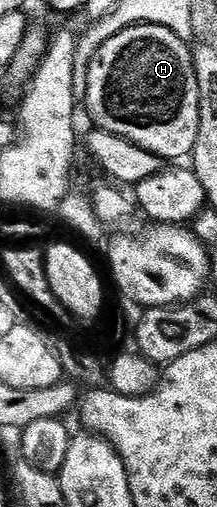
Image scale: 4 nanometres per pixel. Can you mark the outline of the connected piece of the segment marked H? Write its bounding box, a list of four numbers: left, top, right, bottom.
[83,24,199,162]

